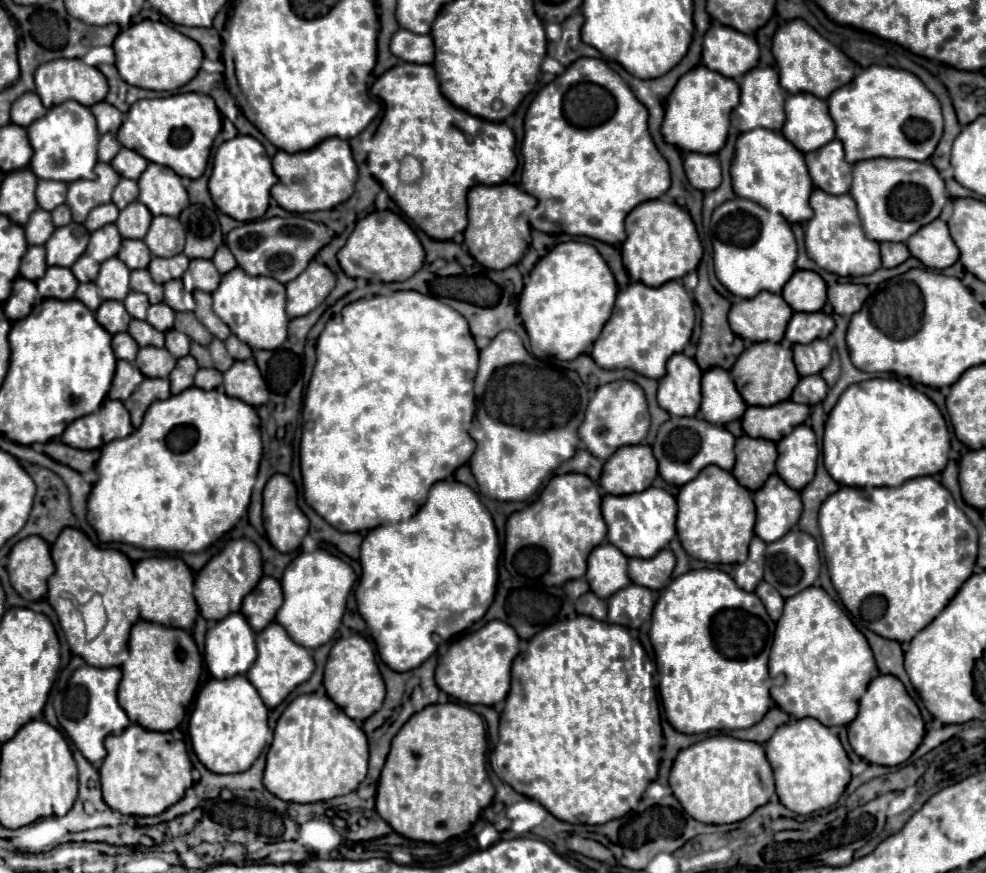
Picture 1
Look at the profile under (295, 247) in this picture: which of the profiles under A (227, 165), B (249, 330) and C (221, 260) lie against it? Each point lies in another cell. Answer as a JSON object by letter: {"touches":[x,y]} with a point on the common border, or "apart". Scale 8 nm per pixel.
{"A":{"touches":[253,219]},"B":{"touches":[261,275]},"C":{"touches":[232,253]}}

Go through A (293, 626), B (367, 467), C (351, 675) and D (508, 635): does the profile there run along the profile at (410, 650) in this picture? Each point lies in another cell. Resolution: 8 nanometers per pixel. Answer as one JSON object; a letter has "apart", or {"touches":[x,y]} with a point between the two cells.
{"A":{"touches":[354,585]},"B":{"touches":[415,513]},"C":{"touches":[374,647]},"D":{"touches":[456,637]}}

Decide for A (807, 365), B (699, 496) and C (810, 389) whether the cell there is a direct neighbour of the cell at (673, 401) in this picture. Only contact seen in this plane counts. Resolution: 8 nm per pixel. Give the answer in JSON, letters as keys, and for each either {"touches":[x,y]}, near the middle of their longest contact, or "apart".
{"A":"apart","B":"apart","C":"apart"}

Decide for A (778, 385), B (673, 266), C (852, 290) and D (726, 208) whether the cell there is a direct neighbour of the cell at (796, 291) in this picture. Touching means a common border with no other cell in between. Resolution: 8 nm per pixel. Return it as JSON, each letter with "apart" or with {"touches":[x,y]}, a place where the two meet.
{"A":"apart","B":"apart","C":{"touches":[827,293]},"D":{"touches":[787,281]}}

